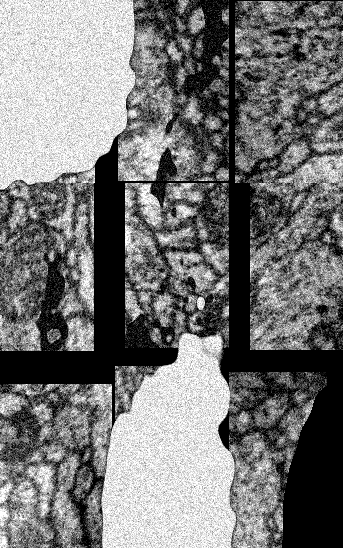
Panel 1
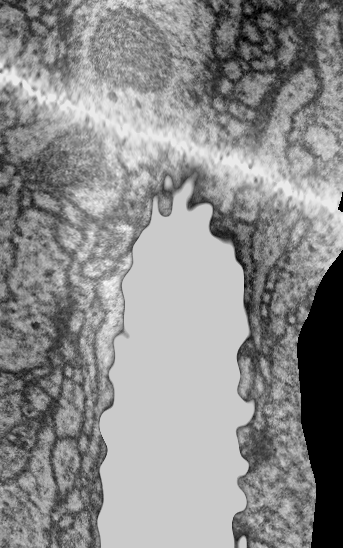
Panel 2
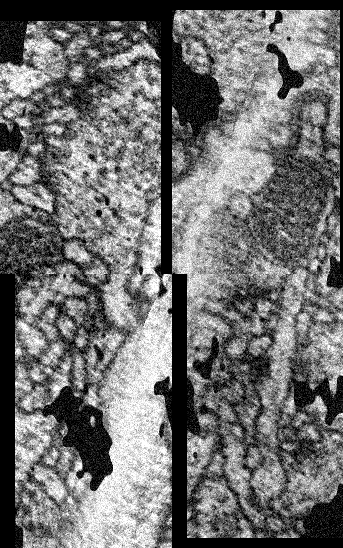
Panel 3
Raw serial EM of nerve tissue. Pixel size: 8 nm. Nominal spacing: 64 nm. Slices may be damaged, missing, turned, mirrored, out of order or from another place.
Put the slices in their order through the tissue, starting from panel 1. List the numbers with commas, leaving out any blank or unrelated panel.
1, 3, 2

